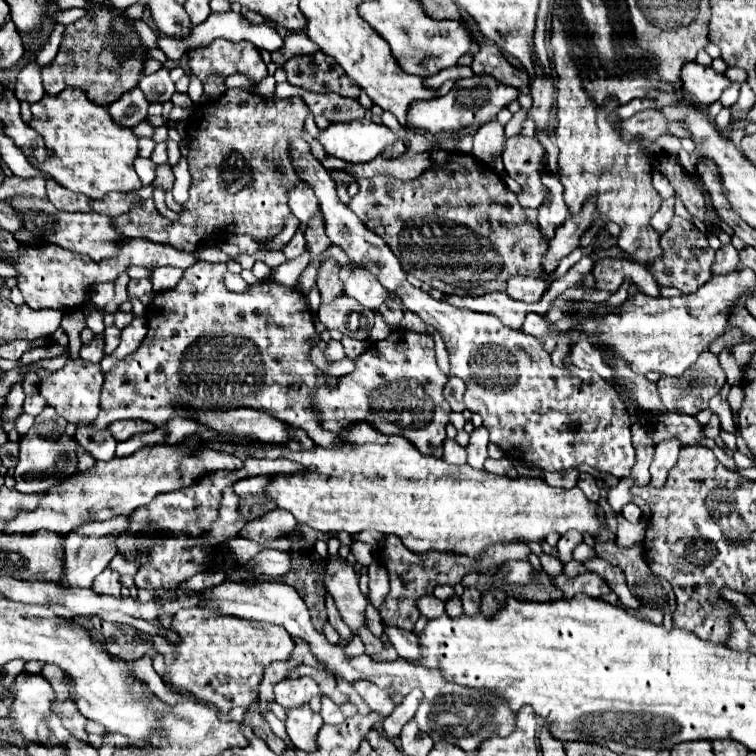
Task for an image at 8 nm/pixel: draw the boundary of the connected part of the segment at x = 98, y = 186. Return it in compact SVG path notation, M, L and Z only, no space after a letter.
M65 88L57 96L47 96L45 94L39 102L35 102L31 106L31 112L33 112L33 120L31 120L29 126L33 130L37 130L43 136L45 146L55 152L55 156L51 160L43 162L43 164L37 164L35 160L31 160L31 162L39 170L47 172L63 188L67 188L71 192L81 192L91 200L103 200L109 192L123 192L125 194L125 192L135 192L143 186L137 172L133 170L133 160L139 156L139 138L133 134L131 128L125 128L125 126L117 124L111 118L109 108L103 108L103 106L93 104L91 100L87 100L83 90Z

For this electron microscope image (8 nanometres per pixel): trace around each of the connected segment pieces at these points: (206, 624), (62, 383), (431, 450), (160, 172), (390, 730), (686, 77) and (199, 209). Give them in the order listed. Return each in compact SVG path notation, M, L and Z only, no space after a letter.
M185 608L173 616L171 630L179 634L173 666L166 666L158 653L152 656L155 671L169 678L175 690L187 690L199 702L215 704L223 712L233 706L251 706L257 702L263 670L275 662L289 658L295 648L293 638L283 628L237 616L223 616L209 608Z
M81 358L67 360L67 364L53 372L47 380L41 380L39 392L47 400L47 406L55 408L59 416L63 416L69 422L81 422L81 420L95 420L99 414L99 396L103 386L103 372L99 364L87 364Z
M395 330L365 350L355 364L357 368L351 374L339 378L337 390L317 390L313 408L321 414L323 426L335 430L335 424L329 424L329 420L371 422L385 434L405 436L423 454L443 456L441 448L451 408L443 398L447 376L435 364L433 338L429 334Z
M159 166L153 184L155 184L155 186L161 186L165 192L170 191L174 184L172 168L163 168L163 166Z
M419 690L409 692L409 694L403 698L403 702L401 702L399 706L395 706L395 710L383 720L383 730L385 730L385 734L387 734L389 738L399 736L401 728L415 716L421 700L423 700L423 694L421 694Z
M687 62L683 66L681 82L687 96L699 106L709 106L711 102L719 100L725 88L729 88L729 80L723 74L715 72L711 66L701 66L697 62Z
M231 88L223 98L209 100L193 110L187 122L189 138L189 172L191 190L185 202L185 222L181 226L151 226L141 218L131 224L133 218L121 216L115 222L127 236L143 236L153 242L167 242L181 250L195 250L205 234L249 234L255 240L275 238L285 218L291 214L287 204L287 192L301 180L297 168L289 156L289 136L303 132L309 108L303 98L275 98L265 100L249 94L241 88Z

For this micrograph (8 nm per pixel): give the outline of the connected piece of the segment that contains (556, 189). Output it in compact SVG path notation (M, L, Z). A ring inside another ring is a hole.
M541 172L541 180L547 188L547 200L539 208L539 226L543 230L545 240L551 240L555 234L555 228L567 220L567 204L563 200L563 184L559 178L551 172Z

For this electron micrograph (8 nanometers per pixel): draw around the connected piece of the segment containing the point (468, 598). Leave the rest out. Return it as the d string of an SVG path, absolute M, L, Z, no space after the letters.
M465 590L465 594L461 596L461 602L463 602L465 614L477 614L481 610L481 592Z

